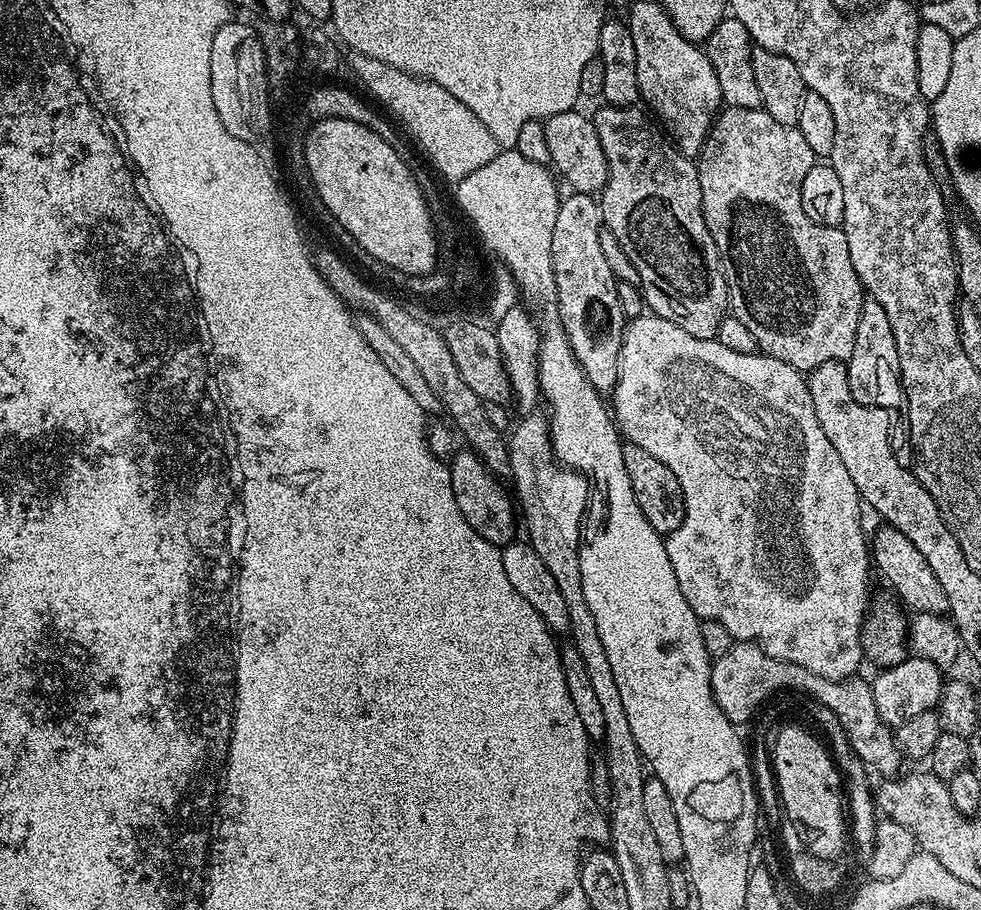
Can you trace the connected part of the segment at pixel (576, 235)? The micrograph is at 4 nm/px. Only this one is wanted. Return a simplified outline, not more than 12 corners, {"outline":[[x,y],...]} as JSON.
{"outline":[[565,195],[556,307],[584,377],[615,388],[626,317],[597,197]]}

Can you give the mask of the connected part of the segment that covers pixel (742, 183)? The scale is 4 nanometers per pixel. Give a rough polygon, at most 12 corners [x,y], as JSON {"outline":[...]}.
{"outline":[[725,107],[695,161],[763,355],[846,362],[866,298],[806,218],[797,128]]}

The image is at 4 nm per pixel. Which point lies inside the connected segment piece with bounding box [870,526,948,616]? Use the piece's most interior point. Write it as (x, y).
(904, 569)

